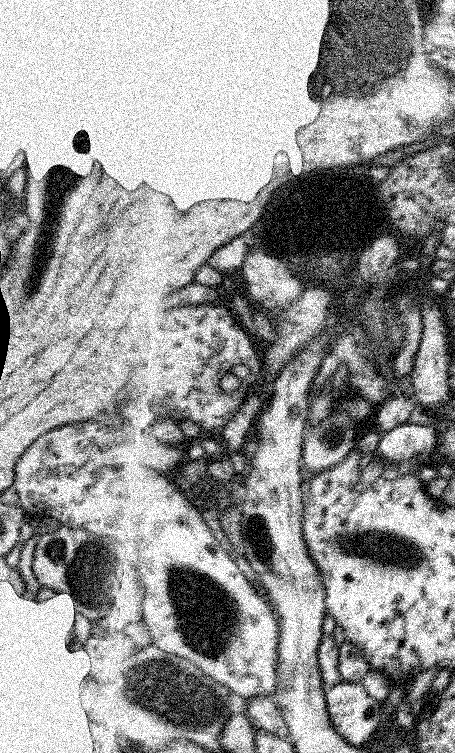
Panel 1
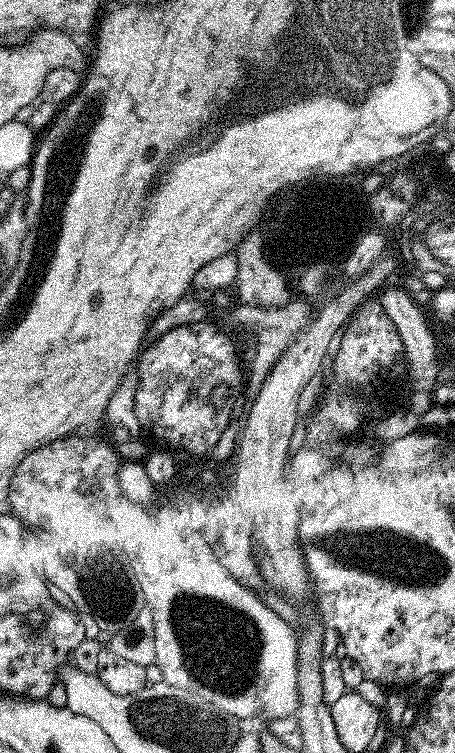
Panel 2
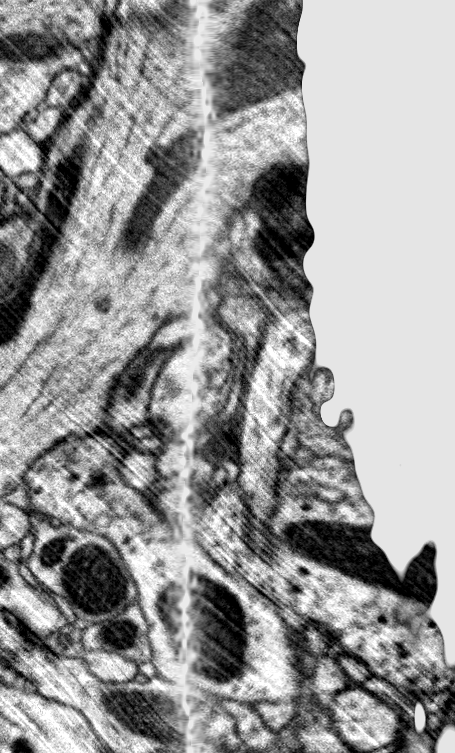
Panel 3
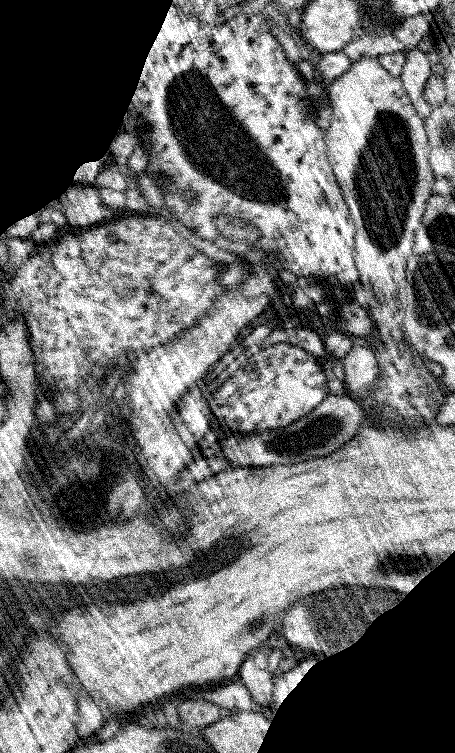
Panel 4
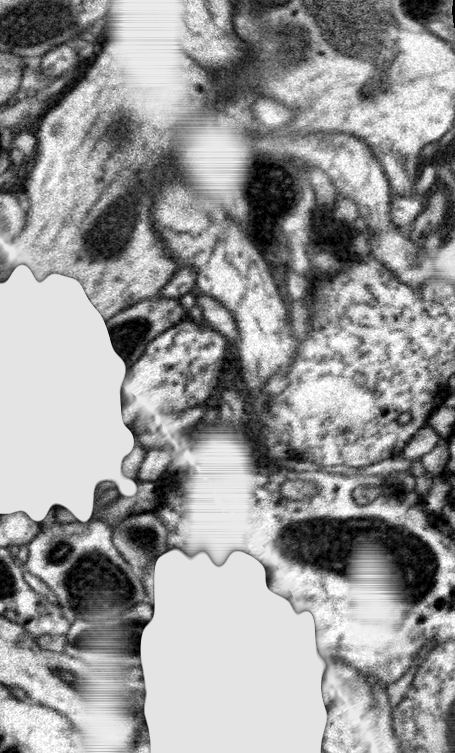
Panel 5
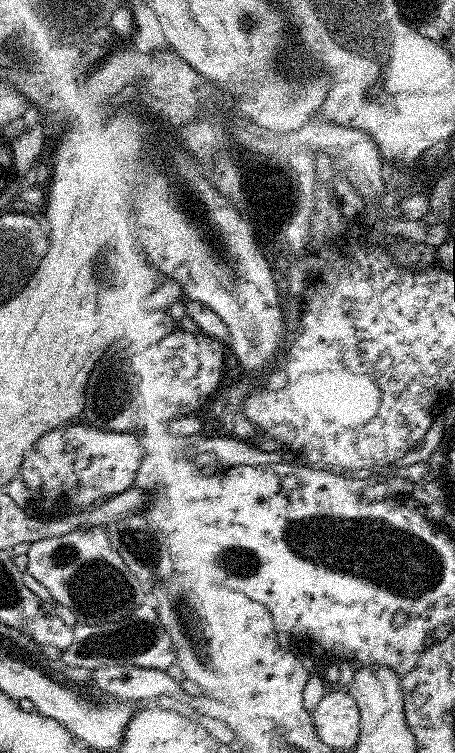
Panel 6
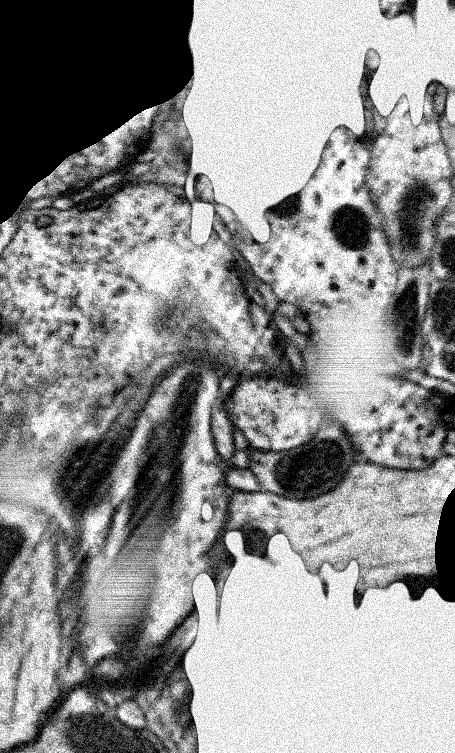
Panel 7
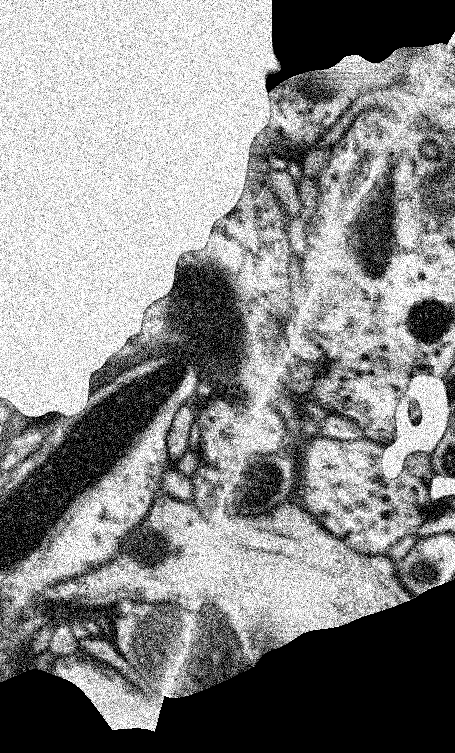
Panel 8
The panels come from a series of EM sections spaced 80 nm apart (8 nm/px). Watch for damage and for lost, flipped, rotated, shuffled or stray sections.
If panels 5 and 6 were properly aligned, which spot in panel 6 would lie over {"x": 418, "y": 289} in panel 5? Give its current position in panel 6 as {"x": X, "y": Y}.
{"x": 421, "y": 288}

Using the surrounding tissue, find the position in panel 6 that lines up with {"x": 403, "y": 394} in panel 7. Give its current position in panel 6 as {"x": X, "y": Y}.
{"x": 83, "y": 496}

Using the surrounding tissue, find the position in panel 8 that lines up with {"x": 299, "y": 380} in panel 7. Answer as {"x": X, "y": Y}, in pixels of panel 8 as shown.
{"x": 281, "y": 401}

